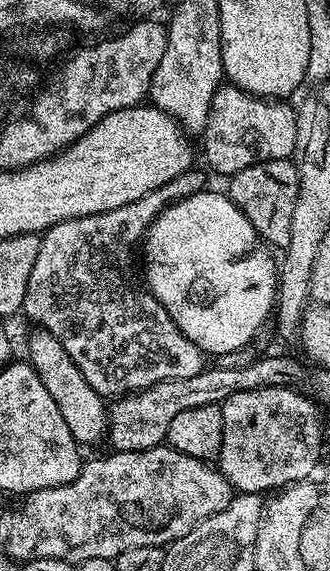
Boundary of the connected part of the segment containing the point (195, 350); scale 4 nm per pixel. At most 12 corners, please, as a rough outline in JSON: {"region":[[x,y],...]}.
{"region":[[163,190],[42,233],[22,309],[104,398],[205,371],[135,277]]}

